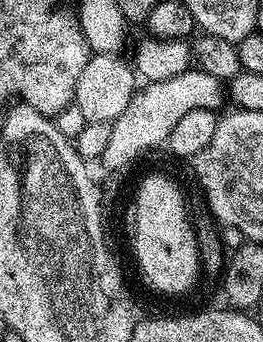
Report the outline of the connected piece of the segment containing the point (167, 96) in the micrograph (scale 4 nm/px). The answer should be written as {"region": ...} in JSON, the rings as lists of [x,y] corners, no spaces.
{"region":[[[197,68],[186,70],[182,74],[172,76],[172,80],[160,80],[159,82],[146,82],[142,87],[135,89],[132,100],[128,100],[128,108],[120,112],[115,122],[110,123],[112,136],[108,139],[106,162],[110,166],[118,166],[126,162],[127,158],[139,159],[145,150],[154,150],[161,147],[166,138],[172,132],[172,127],[180,119],[196,108],[221,111],[222,96],[224,100],[224,83],[216,76],[208,76],[208,72]]]}

